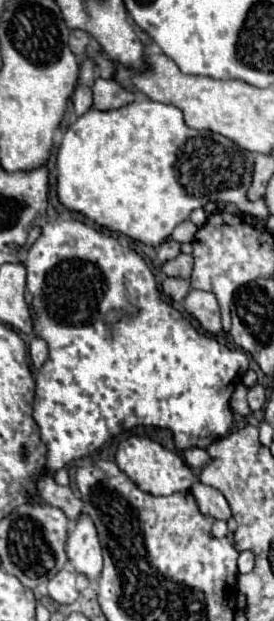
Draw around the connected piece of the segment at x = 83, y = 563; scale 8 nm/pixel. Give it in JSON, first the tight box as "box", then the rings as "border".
{"box":[66,515,102,579],"border":[[[80,515],[76,529],[68,535],[66,553],[74,569],[88,579],[98,579],[102,573],[102,547],[94,529],[94,523],[88,515]]]}

